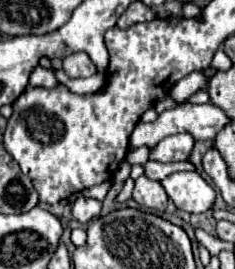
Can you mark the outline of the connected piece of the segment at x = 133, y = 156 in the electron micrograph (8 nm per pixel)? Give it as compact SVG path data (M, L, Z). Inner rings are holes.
M138 147L138 149L134 149L134 151L130 151L126 155L126 161L130 165L144 165L148 161L148 155L150 155L150 149L148 147Z

